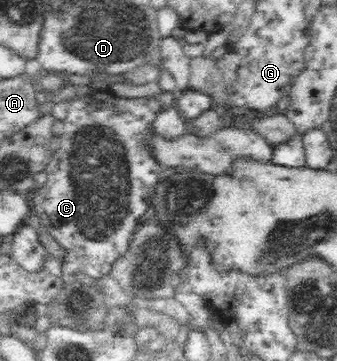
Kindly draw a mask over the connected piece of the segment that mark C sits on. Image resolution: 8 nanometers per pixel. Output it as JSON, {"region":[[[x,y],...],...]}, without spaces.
{"region":[[[121,89],[108,90],[108,91],[96,91],[91,94],[83,95],[81,98],[77,98],[72,103],[70,109],[63,111],[61,124],[63,125],[62,132],[59,133],[60,147],[56,151],[51,151],[49,160],[44,166],[44,172],[47,177],[47,181],[38,188],[39,194],[35,195],[33,202],[31,202],[33,215],[39,216],[41,222],[43,222],[42,228],[47,228],[47,231],[54,237],[54,240],[64,249],[64,257],[61,262],[62,272],[68,273],[79,277],[83,274],[95,280],[99,280],[102,277],[110,276],[111,264],[115,262],[115,258],[123,256],[127,246],[129,246],[129,240],[132,238],[132,231],[135,230],[135,224],[137,219],[141,218],[150,206],[153,204],[154,194],[156,193],[156,186],[161,174],[161,164],[156,160],[150,148],[150,138],[154,132],[154,120],[163,112],[163,104],[155,98],[127,98]]]}

